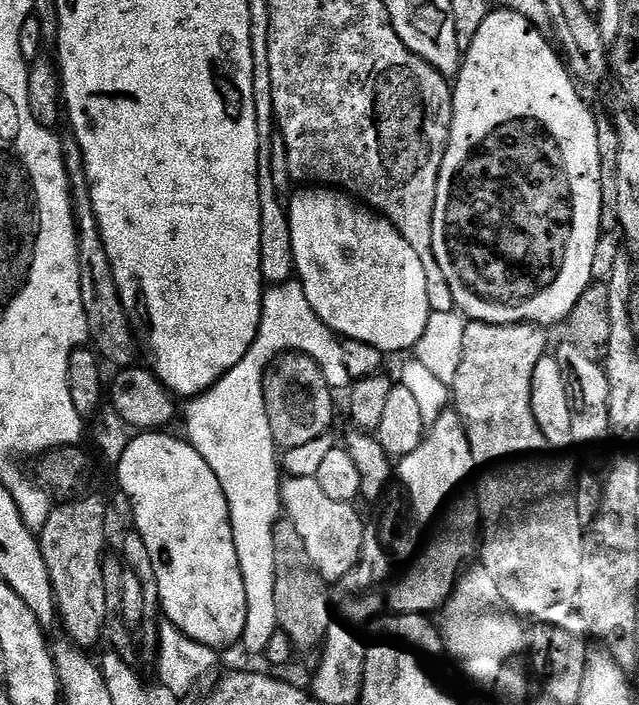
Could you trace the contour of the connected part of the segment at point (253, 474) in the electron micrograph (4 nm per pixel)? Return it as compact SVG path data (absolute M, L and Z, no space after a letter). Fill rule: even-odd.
M299 279L287 280L285 284L274 284L264 289L262 302L262 318L258 326L258 334L254 338L254 346L246 350L246 358L234 366L214 386L210 386L199 396L187 401L188 409L183 409L182 420L188 423L187 439L206 458L206 466L214 470L218 482L222 486L222 494L226 494L226 502L230 506L230 526L234 530L234 550L238 550L238 566L242 570L242 582L246 582L246 626L242 637L242 648L248 652L262 654L270 644L270 638L278 631L278 610L274 607L274 530L277 520L282 516L280 502L280 485L282 468L278 463L278 447L271 436L270 423L266 414L266 401L263 398L263 382L266 371L274 360L284 353L300 353L308 355L318 364L325 375L326 382L333 390L347 389L353 383L350 370L346 370L346 361L342 355L342 340L332 329L314 314L314 306L306 298L306 290Z

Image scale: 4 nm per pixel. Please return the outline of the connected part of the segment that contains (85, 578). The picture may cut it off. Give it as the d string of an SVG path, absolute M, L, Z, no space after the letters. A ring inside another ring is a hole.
M81 495L53 507L46 518L46 526L39 529L38 539L46 570L50 572L50 586L54 586L56 615L63 635L81 650L92 650L104 636L106 622L106 586L102 582L104 527L108 516L104 504L96 496Z

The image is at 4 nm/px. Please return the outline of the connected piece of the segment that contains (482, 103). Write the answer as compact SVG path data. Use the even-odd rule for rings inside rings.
M496 8L489 11L486 22L482 22L482 27L478 29L478 34L474 34L474 42L466 49L462 56L460 71L454 80L452 89L452 121L450 122L450 138L446 146L446 154L442 158L442 170L438 174L438 198L434 198L434 258L438 258L438 266L442 266L442 274L446 274L446 282L450 282L450 292L454 294L456 308L469 321L482 324L538 324L541 326L553 326L559 322L567 321L570 310L582 298L582 294L593 283L592 271L596 268L596 251L600 248L600 223L604 220L604 188L606 184L602 178L600 169L600 155L598 154L598 126L596 125L597 113L588 109L586 101L580 97L581 89L574 79L567 63L562 59L561 53L552 49L550 41L544 37L545 33L531 24L522 14L512 12L508 8Z

